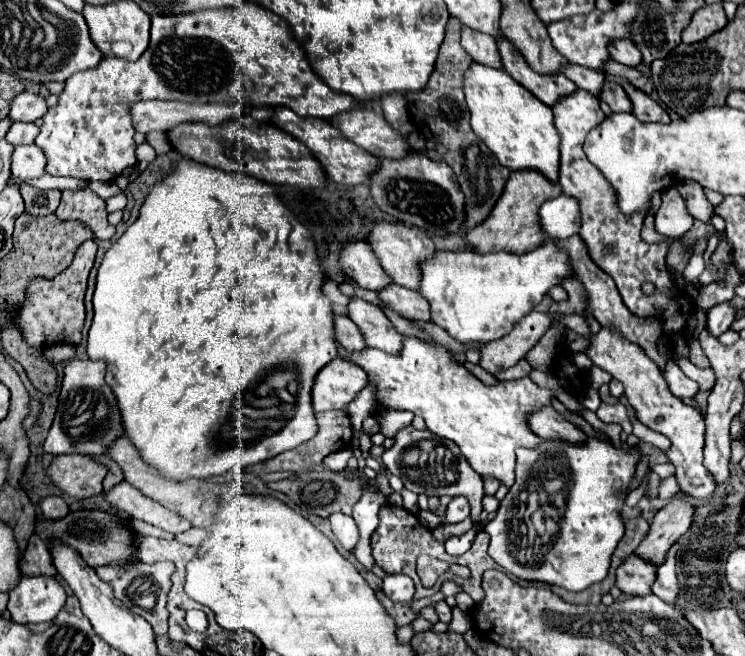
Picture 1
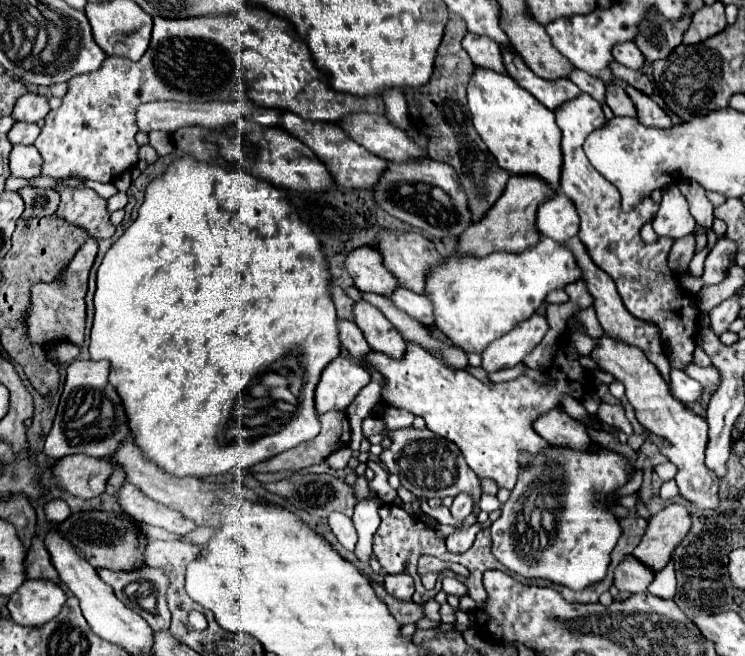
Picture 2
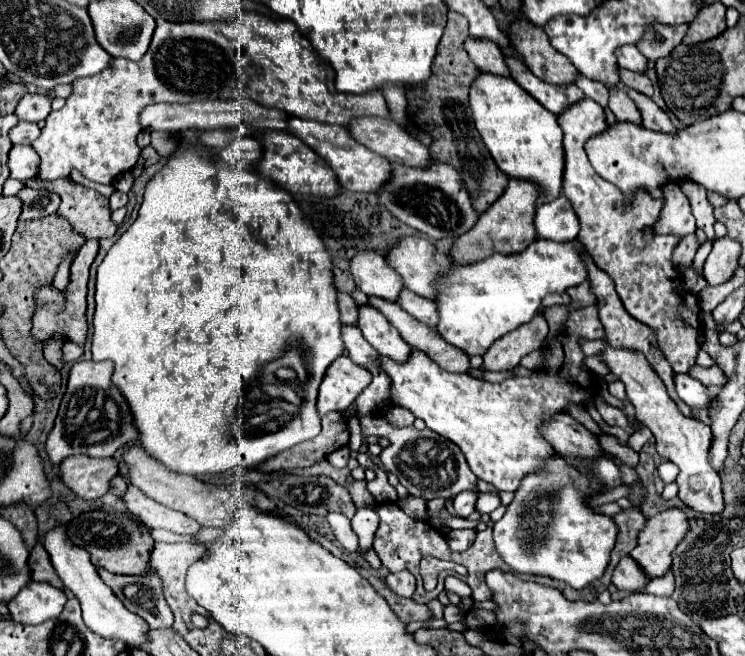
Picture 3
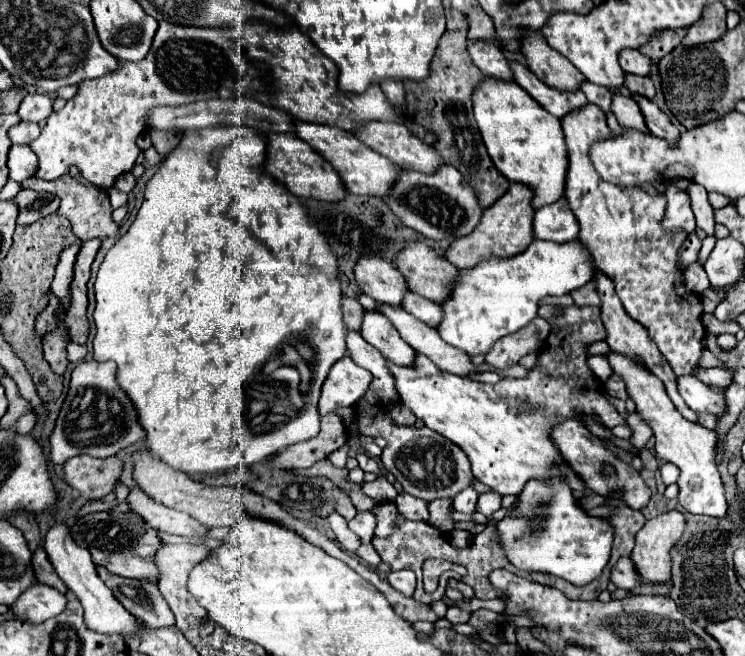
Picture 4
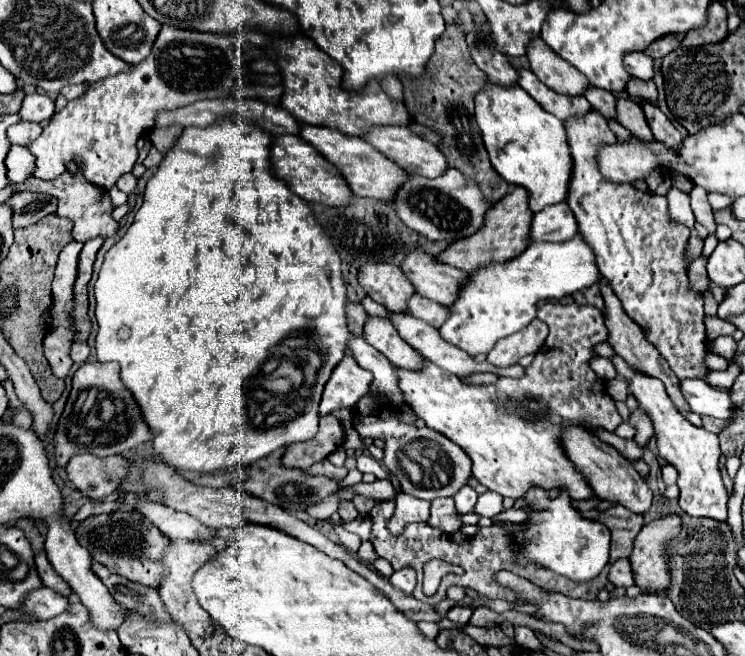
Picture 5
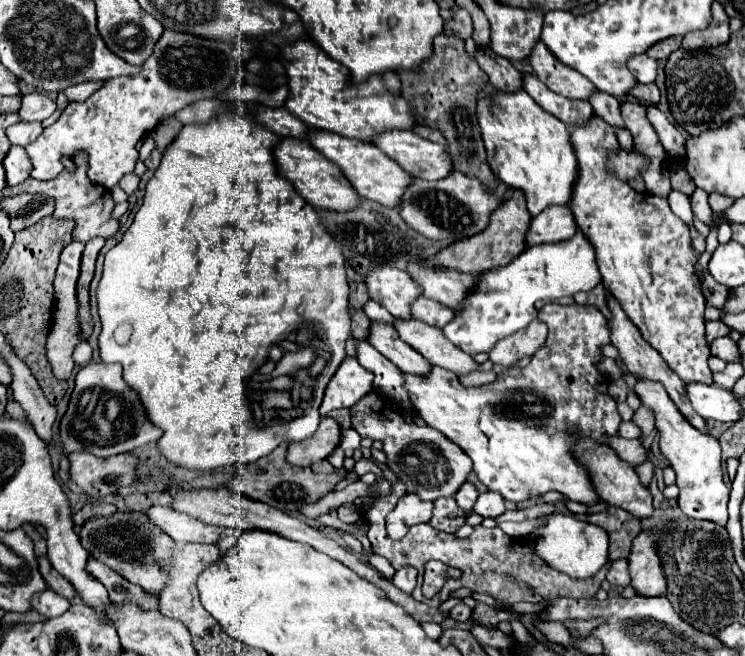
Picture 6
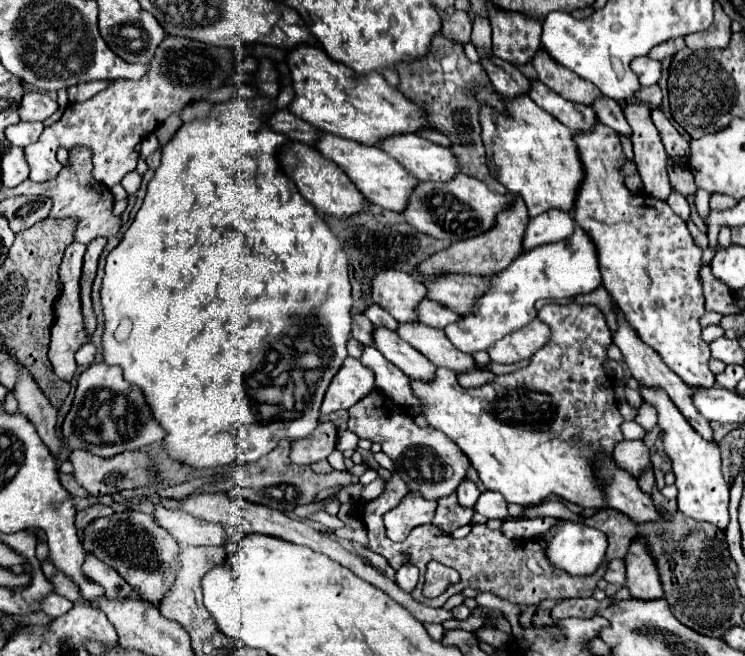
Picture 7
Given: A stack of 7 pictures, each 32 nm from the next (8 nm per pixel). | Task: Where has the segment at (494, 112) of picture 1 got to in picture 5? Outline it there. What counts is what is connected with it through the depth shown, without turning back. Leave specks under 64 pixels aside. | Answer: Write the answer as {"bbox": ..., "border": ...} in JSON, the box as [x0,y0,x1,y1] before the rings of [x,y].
{"bbox":[474,82,572,212],"border":[[[486,82],[486,86],[474,96],[474,104],[474,116],[492,166],[508,184],[524,186],[530,192],[530,208],[538,212],[544,206],[566,200],[572,158],[568,152],[564,122],[556,120],[550,112],[544,112],[544,108],[540,108],[540,104],[536,104],[536,100],[532,100],[532,96],[520,86],[510,88]]]}

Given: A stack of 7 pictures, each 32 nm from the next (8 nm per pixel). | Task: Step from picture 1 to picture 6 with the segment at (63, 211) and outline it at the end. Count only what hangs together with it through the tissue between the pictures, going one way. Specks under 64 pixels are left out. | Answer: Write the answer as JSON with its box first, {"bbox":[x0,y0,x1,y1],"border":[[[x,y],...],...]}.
{"bbox":[2,156,118,242],"border":[[[74,156],[74,164],[76,164],[76,170],[72,170],[72,172],[64,170],[60,176],[56,176],[56,180],[40,182],[40,180],[28,178],[26,182],[22,182],[18,186],[4,188],[2,196],[10,196],[10,194],[14,196],[14,194],[20,194],[20,192],[30,192],[30,194],[46,194],[46,196],[54,198],[56,200],[54,216],[56,218],[72,218],[76,222],[76,228],[74,228],[72,236],[78,242],[88,242],[88,240],[92,240],[96,236],[102,236],[102,238],[114,236],[118,232],[118,220],[112,218],[114,202],[110,198],[110,192],[106,188],[100,188],[98,184],[92,184],[88,180],[84,156]]]}

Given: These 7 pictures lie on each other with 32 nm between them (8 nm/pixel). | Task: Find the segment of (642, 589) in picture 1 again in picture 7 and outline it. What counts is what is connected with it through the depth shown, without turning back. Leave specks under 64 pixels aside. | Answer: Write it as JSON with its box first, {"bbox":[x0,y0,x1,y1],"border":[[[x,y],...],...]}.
{"bbox":[604,560,626,586],"border":[[[612,560],[612,562],[608,562],[608,570],[606,570],[604,578],[610,584],[624,586],[626,584],[626,566],[624,566],[624,560]]]}

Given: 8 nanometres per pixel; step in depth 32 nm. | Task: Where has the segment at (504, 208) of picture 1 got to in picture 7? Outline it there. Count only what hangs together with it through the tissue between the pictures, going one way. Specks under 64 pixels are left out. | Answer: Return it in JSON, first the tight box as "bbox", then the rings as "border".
{"bbox":[418,198,530,276],"border":[[[514,198],[510,208],[502,210],[496,216],[496,222],[488,232],[474,236],[470,240],[460,240],[460,242],[450,244],[448,248],[444,248],[444,250],[432,254],[428,260],[424,260],[418,266],[418,270],[424,274],[436,274],[436,272],[458,272],[458,274],[478,274],[478,276],[496,274],[522,254],[522,238],[524,238],[528,222],[530,222],[530,216],[526,212],[524,200]]]}

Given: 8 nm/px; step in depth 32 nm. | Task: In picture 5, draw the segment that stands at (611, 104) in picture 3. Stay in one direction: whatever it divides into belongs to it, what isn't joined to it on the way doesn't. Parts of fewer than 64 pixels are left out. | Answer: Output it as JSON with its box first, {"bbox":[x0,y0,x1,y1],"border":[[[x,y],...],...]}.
{"bbox":[616,96,654,140],"border":[[[618,96],[616,98],[616,118],[632,134],[642,136],[642,140],[652,140],[654,138],[648,124],[646,124],[646,120],[644,120],[644,112],[642,112],[638,102]]]}

